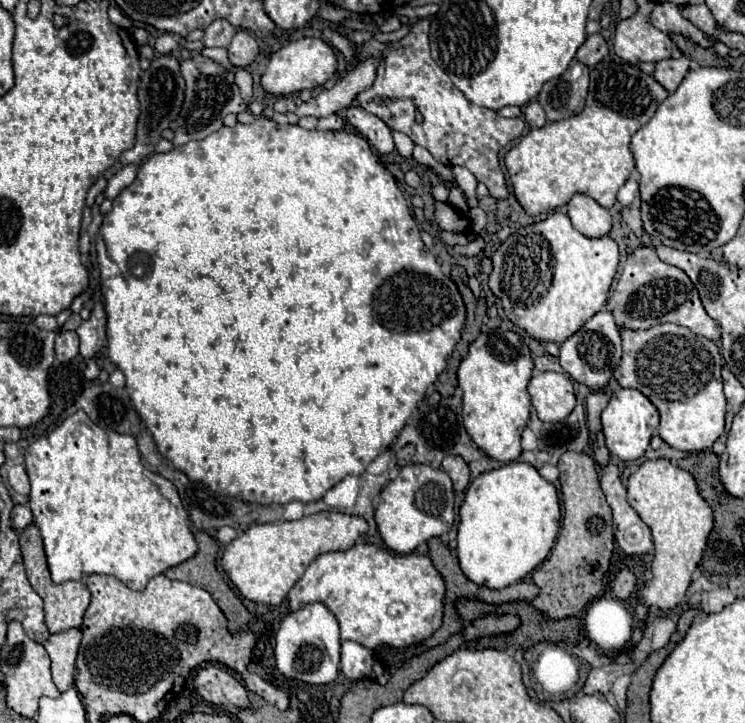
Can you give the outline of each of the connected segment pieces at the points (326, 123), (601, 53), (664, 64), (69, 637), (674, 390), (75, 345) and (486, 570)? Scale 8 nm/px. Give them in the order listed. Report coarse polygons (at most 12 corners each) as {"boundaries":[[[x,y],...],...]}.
{"boundaries":[[[332,114],[318,121],[319,130],[340,130],[344,127],[341,117]],[[601,34],[587,36],[575,58],[595,66],[607,56]],[[689,58],[657,62],[653,78],[673,92],[689,70]],[[81,632],[51,634],[43,642],[59,692],[73,686]],[[679,324],[621,330],[615,380],[657,408],[661,440],[711,448],[721,354]],[[63,330],[55,338],[59,362],[69,362],[79,354],[75,332]],[[531,464],[479,474],[463,574],[505,588],[555,544],[559,496]]]}

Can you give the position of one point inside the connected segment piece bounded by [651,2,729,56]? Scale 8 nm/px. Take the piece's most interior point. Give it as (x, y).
(666, 17)

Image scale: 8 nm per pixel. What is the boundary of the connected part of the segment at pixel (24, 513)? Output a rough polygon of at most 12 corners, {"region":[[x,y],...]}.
{"region":[[13,506],[11,524],[15,530],[33,522],[29,506]]}

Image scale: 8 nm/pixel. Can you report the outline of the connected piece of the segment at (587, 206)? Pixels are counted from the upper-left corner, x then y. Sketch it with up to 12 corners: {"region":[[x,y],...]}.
{"region":[[585,194],[567,204],[573,226],[601,238],[611,232],[611,214]]}

